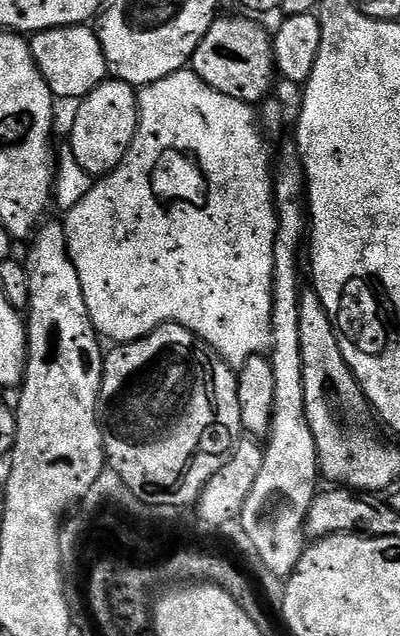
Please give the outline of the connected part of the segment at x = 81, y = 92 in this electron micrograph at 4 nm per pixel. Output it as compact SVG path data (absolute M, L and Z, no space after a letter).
M88 25L60 26L54 30L38 30L28 39L35 64L47 80L54 99L85 98L100 82L106 81L109 63L103 56L103 48L97 39L96 29Z

